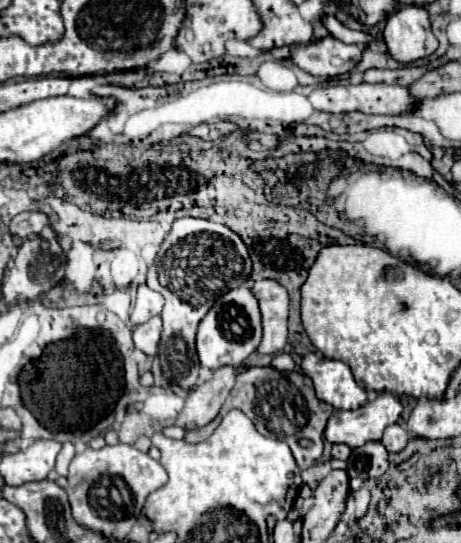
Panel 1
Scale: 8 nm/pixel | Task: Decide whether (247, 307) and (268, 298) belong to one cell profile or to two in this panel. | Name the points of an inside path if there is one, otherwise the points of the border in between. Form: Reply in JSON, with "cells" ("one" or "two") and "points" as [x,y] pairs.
{"cells":"two","points":[[251,285],[251,291],[259,302],[262,317],[262,341],[256,353]]}

